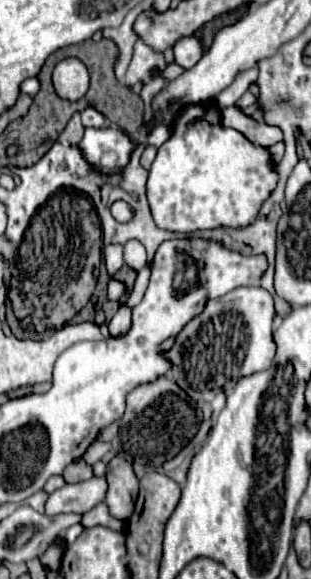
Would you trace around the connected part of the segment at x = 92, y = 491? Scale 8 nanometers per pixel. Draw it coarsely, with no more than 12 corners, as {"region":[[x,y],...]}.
{"region":[[106,478],[64,484],[46,514],[86,514],[104,502]]}

